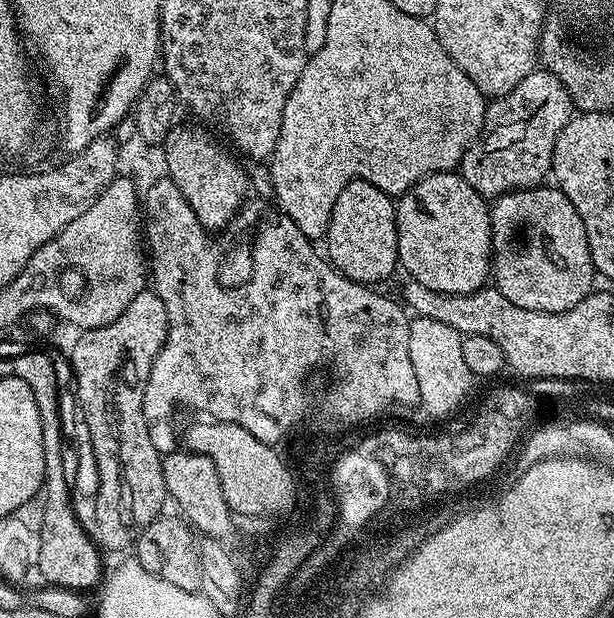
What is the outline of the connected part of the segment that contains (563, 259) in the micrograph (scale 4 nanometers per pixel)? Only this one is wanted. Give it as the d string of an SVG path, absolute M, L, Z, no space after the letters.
M536 187L533 189L516 189L514 193L503 193L490 202L491 214L491 272L490 280L494 288L509 299L509 303L517 303L517 307L525 307L529 311L549 311L564 313L569 307L581 303L592 293L594 281L589 243L585 239L585 227L581 223L581 215L569 203L567 196L557 187Z

